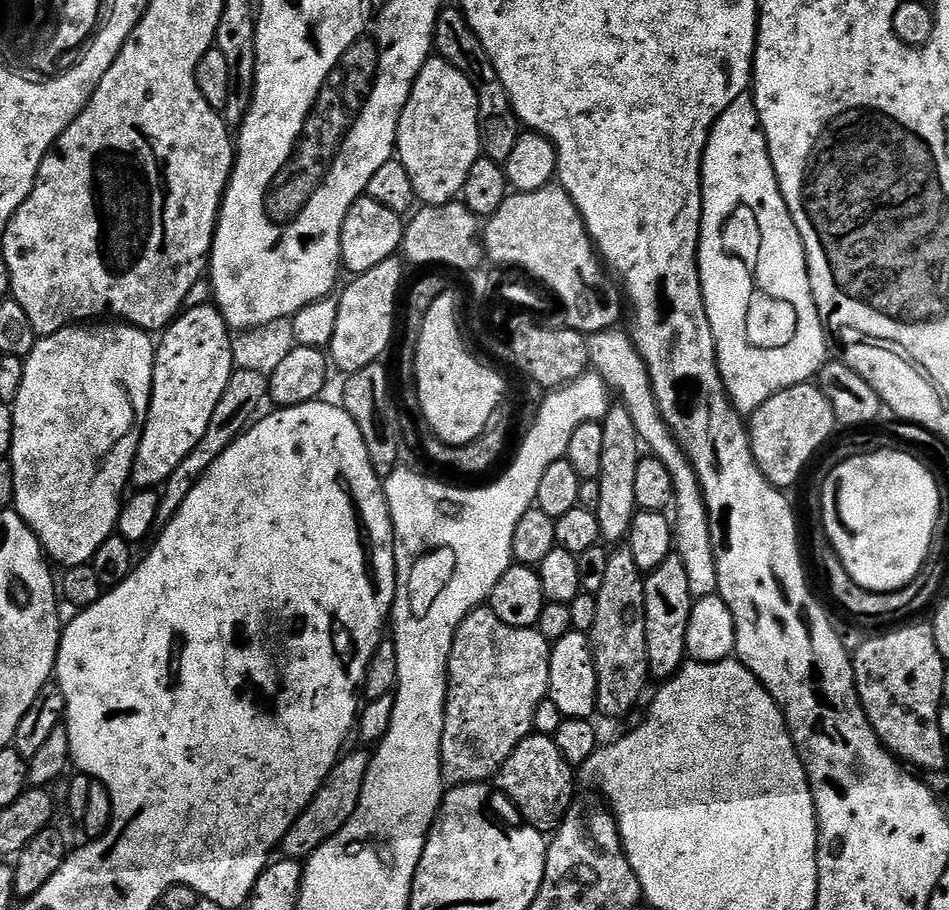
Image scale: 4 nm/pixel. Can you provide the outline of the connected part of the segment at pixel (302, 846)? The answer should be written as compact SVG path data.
M367 751L350 752L341 755L336 761L332 772L324 779L324 785L318 790L318 794L308 803L306 810L302 810L300 817L292 823L290 830L281 840L279 851L287 859L307 861L308 857L314 854L314 850L318 850L318 846L334 838L334 834L338 834L338 830L342 830L344 823L354 814L358 806L358 798L362 798L362 786L366 782L370 756Z

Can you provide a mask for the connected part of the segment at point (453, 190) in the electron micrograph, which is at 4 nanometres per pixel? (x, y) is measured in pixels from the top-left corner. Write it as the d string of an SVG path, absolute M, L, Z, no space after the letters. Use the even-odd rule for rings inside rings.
M430 58L422 66L396 127L395 155L410 176L410 182L416 191L416 199L421 205L437 208L443 204L453 203L463 193L471 167L482 156L478 98L466 74L459 72L447 60Z

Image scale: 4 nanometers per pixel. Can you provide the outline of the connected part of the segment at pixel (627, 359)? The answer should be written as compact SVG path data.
M619 327L607 328L605 332L594 332L588 336L588 362L591 371L601 376L613 393L620 395L619 403L630 414L634 422L634 430L640 436L640 443L651 455L657 456L670 470L670 478L674 482L674 552L682 558L682 566L686 566L686 578L690 581L690 594L701 600L707 596L717 595L718 570L710 538L710 522L708 507L696 477L692 463L685 456L680 443L672 435L672 430L665 422L656 399L652 393L652 381L648 379L648 366L638 354L631 335L627 331L620 332Z

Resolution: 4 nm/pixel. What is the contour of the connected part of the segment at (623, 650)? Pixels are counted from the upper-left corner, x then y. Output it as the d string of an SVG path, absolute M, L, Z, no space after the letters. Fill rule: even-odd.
M616 546L604 564L604 577L596 592L596 613L592 616L592 657L596 667L596 707L599 715L624 716L640 700L644 687L650 684L648 655L646 654L646 594L645 573L638 570L634 554L626 546Z

